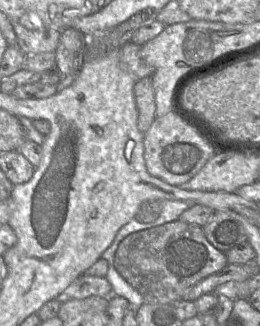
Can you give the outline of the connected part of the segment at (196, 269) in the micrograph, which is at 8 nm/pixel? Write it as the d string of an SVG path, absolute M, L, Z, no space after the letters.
M181 220L127 235L118 245L114 267L148 304L181 300L186 290L228 264L226 254L205 237L203 228Z

